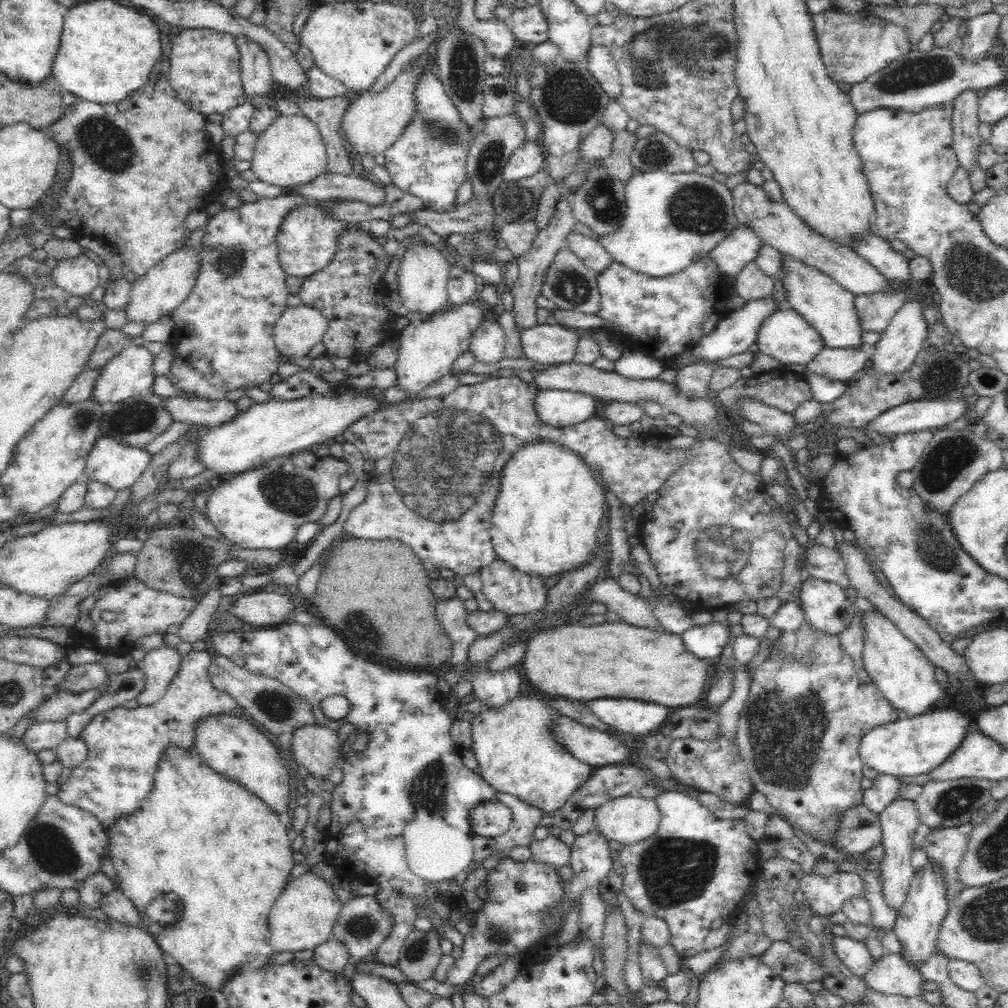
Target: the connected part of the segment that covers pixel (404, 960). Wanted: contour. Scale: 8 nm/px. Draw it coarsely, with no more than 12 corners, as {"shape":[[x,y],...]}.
{"shape":[[414,929],[396,966],[417,984],[433,978],[441,956],[436,929]]}

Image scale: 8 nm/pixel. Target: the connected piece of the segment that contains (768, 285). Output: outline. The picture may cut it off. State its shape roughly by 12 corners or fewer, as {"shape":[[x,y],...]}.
{"shape":[[750,260],[734,277],[746,303],[772,296],[774,277]]}

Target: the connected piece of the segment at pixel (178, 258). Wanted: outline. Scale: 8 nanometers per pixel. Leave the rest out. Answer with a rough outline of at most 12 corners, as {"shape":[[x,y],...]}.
{"shape":[[198,245],[167,254],[131,283],[126,322],[183,308],[200,268]]}

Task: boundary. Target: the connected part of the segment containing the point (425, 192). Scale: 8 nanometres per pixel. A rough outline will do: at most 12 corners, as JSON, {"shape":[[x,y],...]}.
{"shape":[[433,69],[383,153],[391,183],[453,212],[473,141]]}

